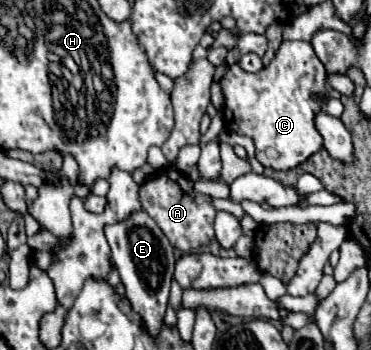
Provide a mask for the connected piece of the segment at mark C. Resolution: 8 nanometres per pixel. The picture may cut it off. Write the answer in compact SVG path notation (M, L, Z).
M283 40L271 63L257 73L231 65L221 79L225 95L225 125L229 131L247 135L255 141L255 157L273 169L295 169L323 147L313 117L321 109L315 95L327 93L325 69L307 41Z

